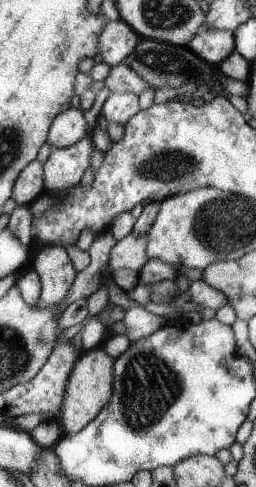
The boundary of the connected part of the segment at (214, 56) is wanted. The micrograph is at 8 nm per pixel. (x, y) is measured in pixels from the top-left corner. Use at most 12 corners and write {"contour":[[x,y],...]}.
{"contour":[[197,30],[187,47],[217,68],[235,51],[233,32]]}

